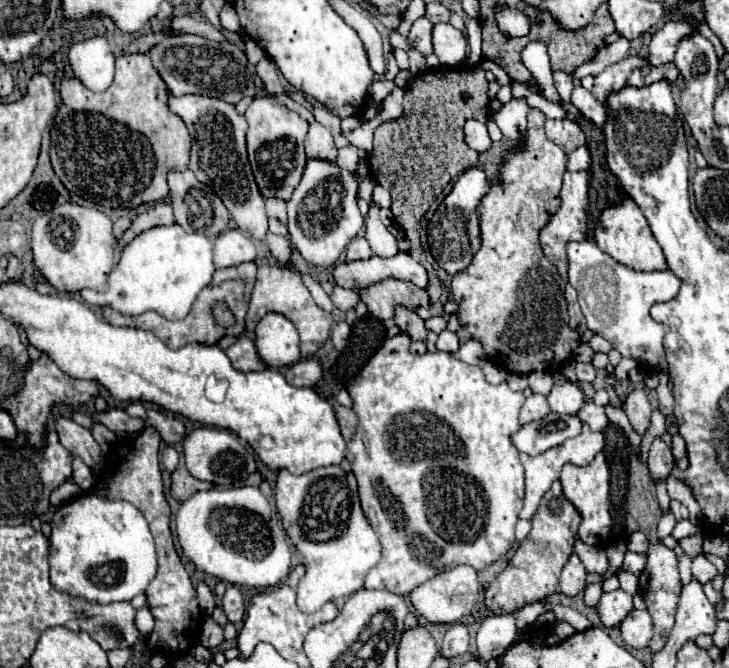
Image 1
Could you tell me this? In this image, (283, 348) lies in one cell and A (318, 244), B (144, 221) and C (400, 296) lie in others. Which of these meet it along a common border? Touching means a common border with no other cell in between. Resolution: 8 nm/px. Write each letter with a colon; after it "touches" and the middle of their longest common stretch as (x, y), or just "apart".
A: apart
B: apart
C: apart

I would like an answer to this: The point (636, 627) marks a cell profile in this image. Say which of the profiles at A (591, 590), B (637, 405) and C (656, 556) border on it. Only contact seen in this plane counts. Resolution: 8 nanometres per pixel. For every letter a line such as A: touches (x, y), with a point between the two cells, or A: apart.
A: apart
B: apart
C: touches (653, 625)

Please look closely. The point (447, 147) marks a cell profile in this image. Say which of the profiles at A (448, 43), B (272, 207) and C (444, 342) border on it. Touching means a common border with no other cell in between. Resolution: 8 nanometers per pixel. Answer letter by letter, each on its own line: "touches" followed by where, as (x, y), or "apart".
A: touches (450, 66)
B: apart
C: apart

